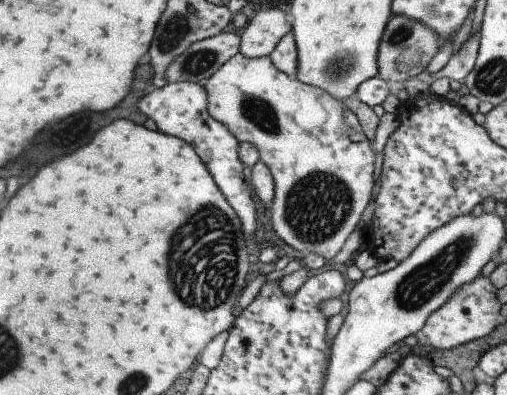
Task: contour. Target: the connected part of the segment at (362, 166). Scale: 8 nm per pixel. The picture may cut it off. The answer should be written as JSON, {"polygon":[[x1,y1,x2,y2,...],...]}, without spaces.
{"polygon":[[240,52,216,71,205,87,211,115,227,125,241,143,256,145,261,160,273,172,276,198,272,204,272,220,278,232,276,236,288,242,300,256,316,253,326,260,338,256,372,200,374,188,376,152,359,116,327,90,281,71,271,57,250,58]]}

